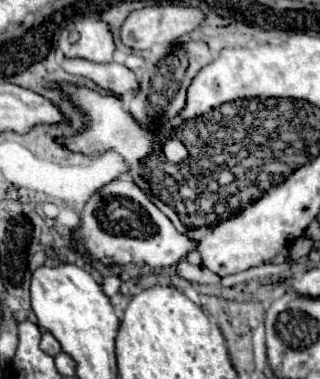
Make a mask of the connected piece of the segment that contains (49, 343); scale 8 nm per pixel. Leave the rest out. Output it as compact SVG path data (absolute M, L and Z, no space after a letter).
M45 332L41 338L41 350L49 352L49 356L57 356L61 352L61 346L57 344L57 340L53 338L51 332Z

